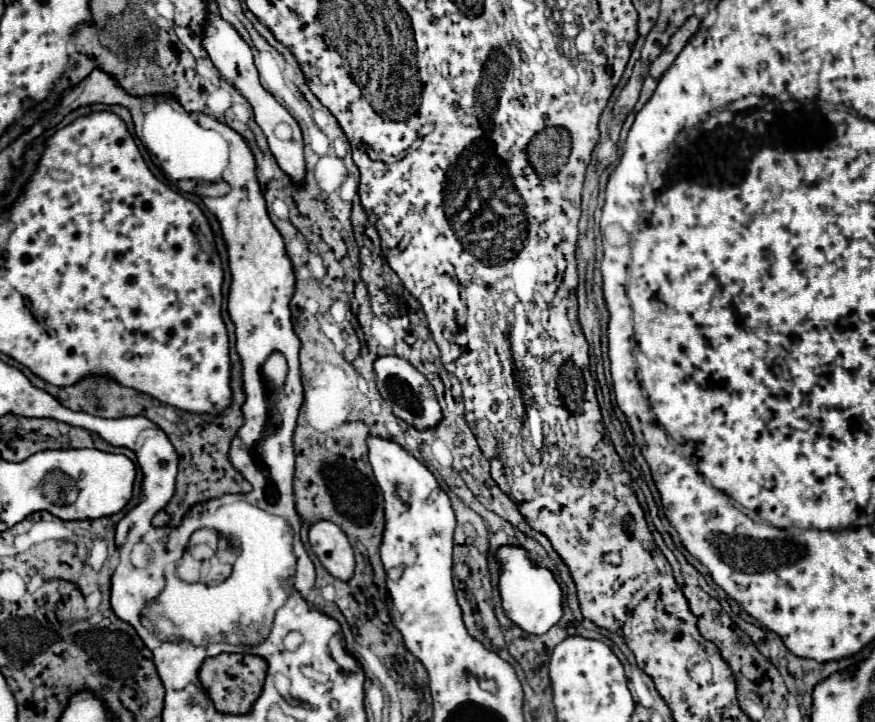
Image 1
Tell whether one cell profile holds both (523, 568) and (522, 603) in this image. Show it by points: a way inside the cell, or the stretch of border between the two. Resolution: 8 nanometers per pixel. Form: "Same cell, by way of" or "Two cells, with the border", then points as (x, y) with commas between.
Same cell, by way of (523, 586)

